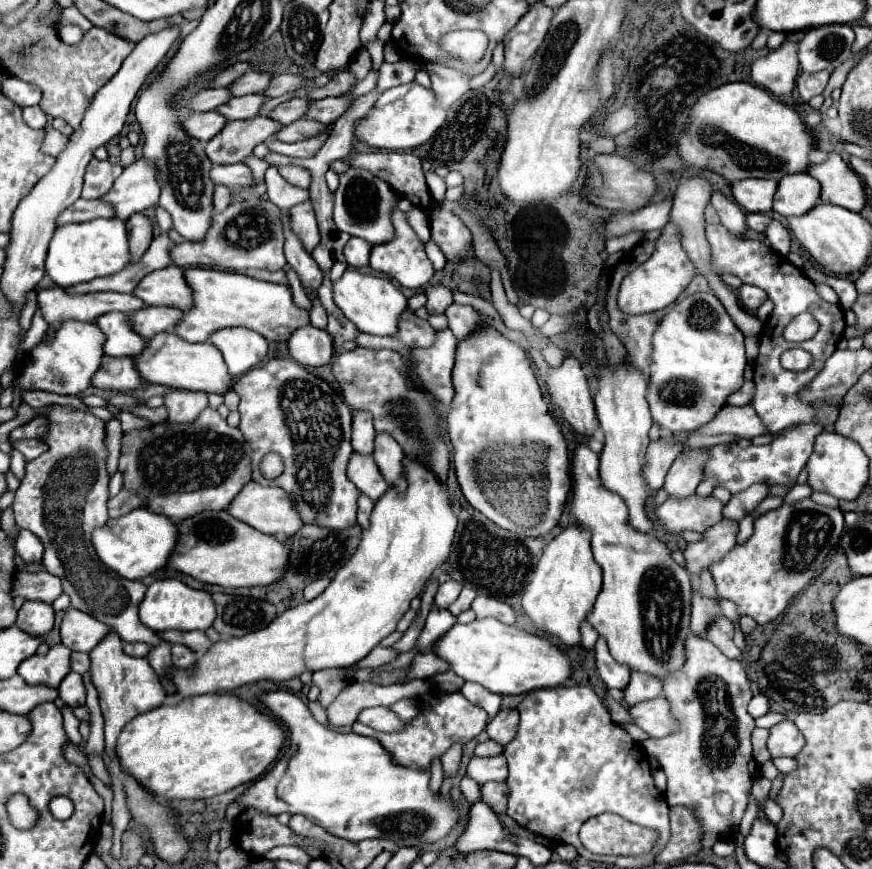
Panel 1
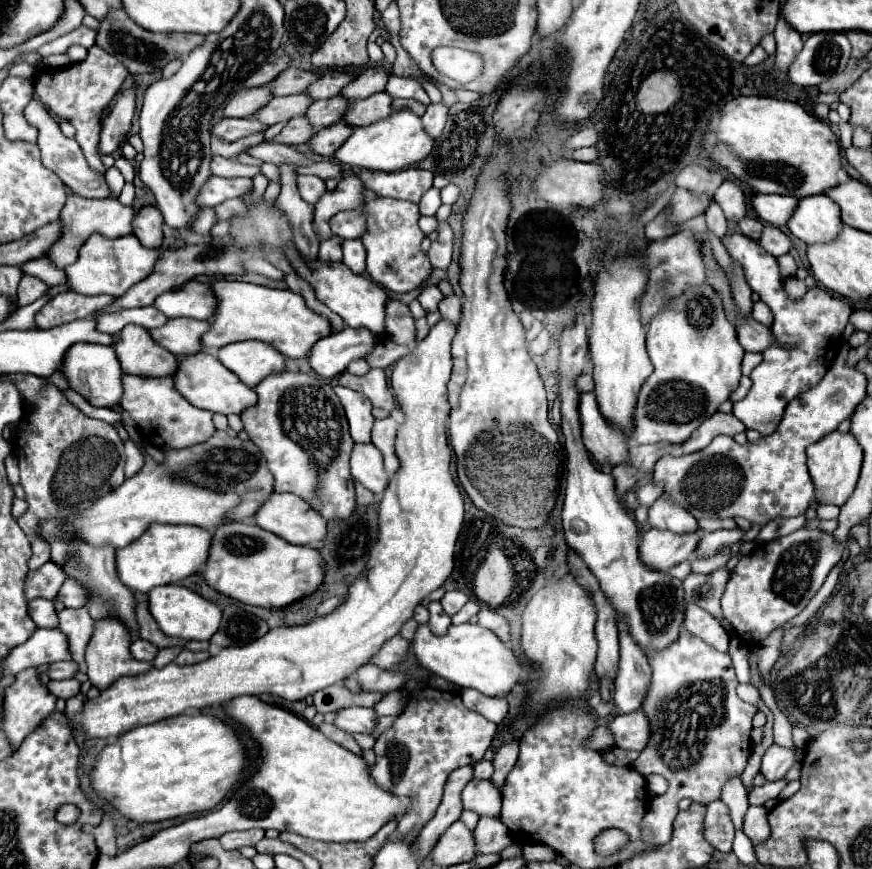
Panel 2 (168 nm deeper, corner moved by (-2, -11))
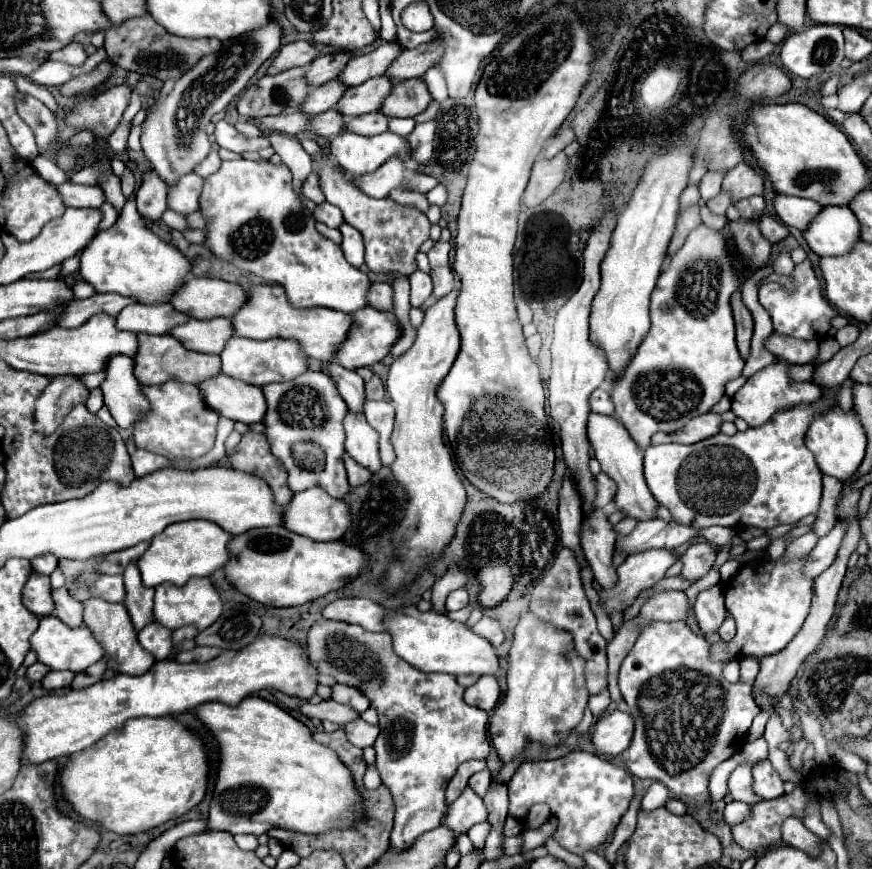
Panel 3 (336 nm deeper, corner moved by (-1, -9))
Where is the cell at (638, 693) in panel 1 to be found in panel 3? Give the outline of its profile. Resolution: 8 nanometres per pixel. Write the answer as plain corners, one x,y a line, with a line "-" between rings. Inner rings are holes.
596,509
592,517
582,523
582,545
584,555
592,567
594,581
598,581
598,585
604,589
612,589
616,583
616,567
612,565
614,543
614,527
608,523
606,515

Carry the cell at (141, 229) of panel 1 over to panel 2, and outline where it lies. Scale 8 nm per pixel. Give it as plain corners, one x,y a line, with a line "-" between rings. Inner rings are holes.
145,205
133,217
133,235
145,243
145,247
161,247
163,243
163,215
157,207

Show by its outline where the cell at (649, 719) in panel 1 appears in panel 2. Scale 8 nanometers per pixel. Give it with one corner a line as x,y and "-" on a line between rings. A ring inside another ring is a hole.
631,711
625,715
617,715
607,729
613,735
615,747
625,751
643,751
649,741
649,721
641,711

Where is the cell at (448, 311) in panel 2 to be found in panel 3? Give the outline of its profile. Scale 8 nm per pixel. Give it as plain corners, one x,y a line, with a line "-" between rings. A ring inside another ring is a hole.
436,241
434,247
428,251
430,259
430,277
434,281
434,299
440,299
452,289
456,289
454,273
450,269
450,243
446,241

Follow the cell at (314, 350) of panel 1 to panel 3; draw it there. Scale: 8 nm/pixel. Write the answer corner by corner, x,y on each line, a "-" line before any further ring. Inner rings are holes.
364,307
360,311
356,311
356,315
352,315
352,319
354,319
352,329
350,329
348,337
336,347
334,361
346,369
358,369
358,367
366,367
366,365
374,365
374,363
382,361
390,353
392,345
396,343
396,339
400,335
400,327
398,327
394,313
382,313
382,311
376,311
374,307

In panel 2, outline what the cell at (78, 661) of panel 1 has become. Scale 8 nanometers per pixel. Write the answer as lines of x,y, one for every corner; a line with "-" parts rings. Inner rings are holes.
59,661
47,667
47,675
49,679
71,679
77,673
77,669
79,665
75,661

